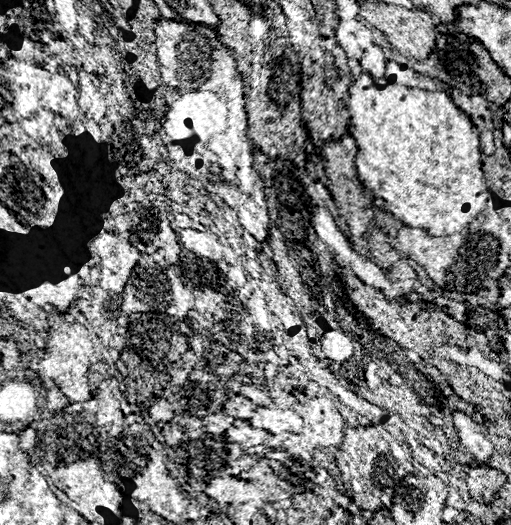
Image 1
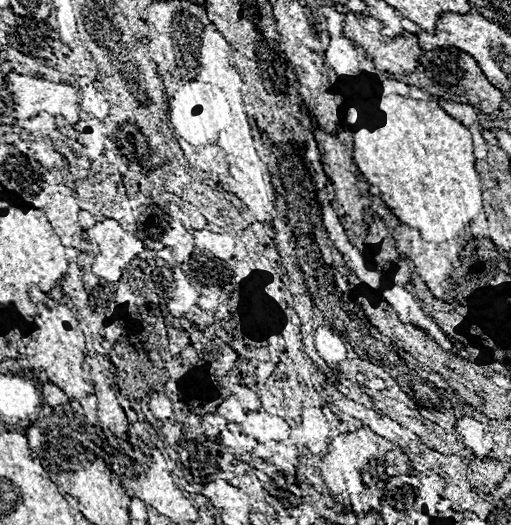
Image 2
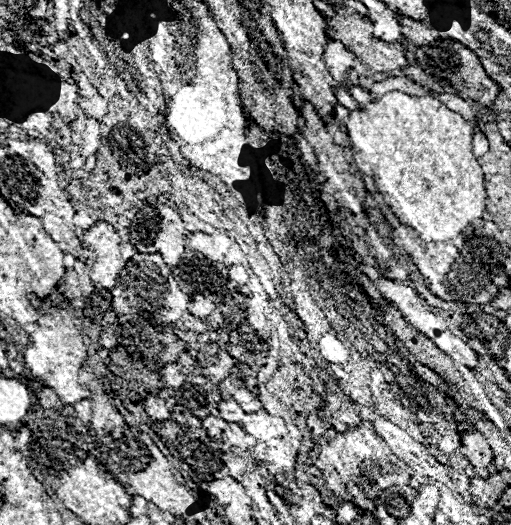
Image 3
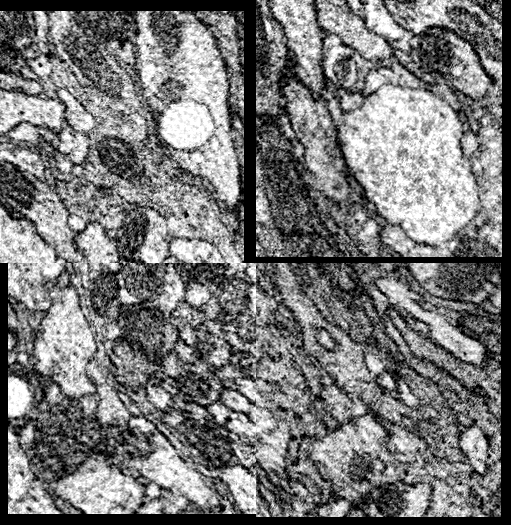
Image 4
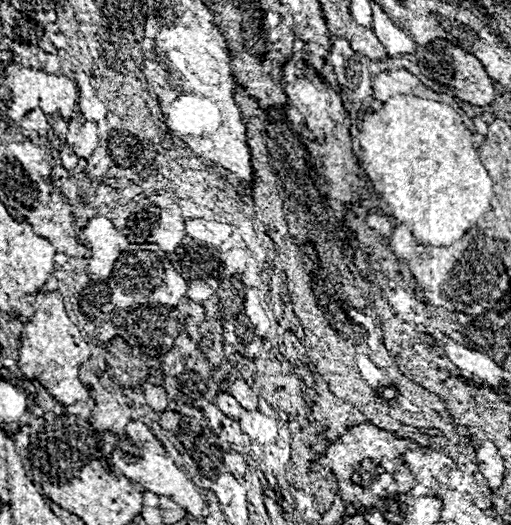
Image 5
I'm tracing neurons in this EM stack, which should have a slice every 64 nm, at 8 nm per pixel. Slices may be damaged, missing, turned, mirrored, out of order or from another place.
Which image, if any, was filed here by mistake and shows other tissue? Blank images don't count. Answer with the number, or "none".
none

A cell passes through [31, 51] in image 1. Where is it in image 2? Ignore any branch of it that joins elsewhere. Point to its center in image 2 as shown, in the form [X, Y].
[28, 65]

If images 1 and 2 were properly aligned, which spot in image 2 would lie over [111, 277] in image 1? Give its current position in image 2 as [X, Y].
[107, 265]

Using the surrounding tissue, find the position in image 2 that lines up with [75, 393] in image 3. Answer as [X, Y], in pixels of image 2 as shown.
[80, 389]

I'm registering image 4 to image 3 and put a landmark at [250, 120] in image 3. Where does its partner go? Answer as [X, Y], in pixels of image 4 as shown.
[239, 130]

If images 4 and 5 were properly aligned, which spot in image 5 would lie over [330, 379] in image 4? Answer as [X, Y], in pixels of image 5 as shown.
[327, 388]

